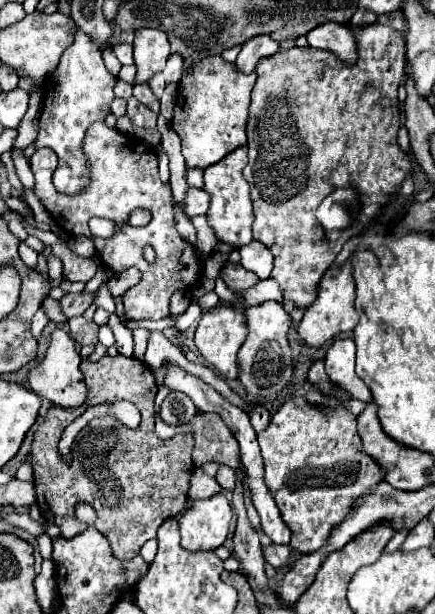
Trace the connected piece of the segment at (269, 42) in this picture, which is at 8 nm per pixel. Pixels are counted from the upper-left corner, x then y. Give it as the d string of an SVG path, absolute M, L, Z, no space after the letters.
M259 34L251 40L247 40L235 60L235 66L245 72L245 74L251 74L255 70L255 64L257 60L265 58L265 56L271 56L279 50L279 44L269 36L269 34Z

